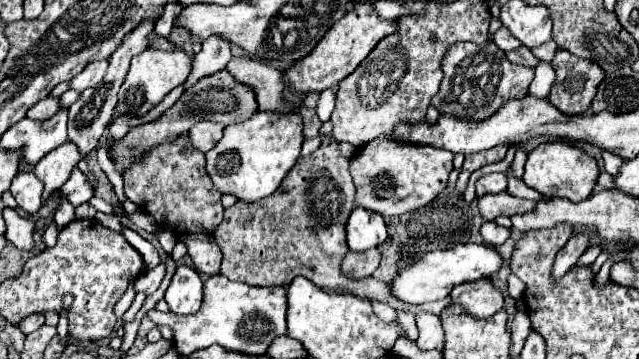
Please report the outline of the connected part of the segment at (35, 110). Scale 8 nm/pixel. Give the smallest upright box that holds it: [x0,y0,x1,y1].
[26,96,60,121]

